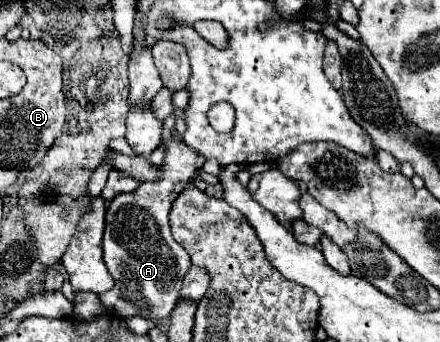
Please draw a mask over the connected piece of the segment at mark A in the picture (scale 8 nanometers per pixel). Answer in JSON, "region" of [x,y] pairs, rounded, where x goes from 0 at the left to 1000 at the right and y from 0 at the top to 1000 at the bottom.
{"region":[[[384,336],[370,354],[366,418],[375,430],[375,471],[361,488],[361,523],[348,535],[320,535],[302,564],[266,570],[243,611],[234,740],[239,775],[261,816],[261,839],[248,857],[230,857],[225,874],[252,921],[280,933],[320,921],[348,939],[380,939],[407,880],[416,810],[434,781],[430,740],[389,693],[384,617],[402,570],[461,488],[466,459],[389,395],[393,360],[398,336]]]}

